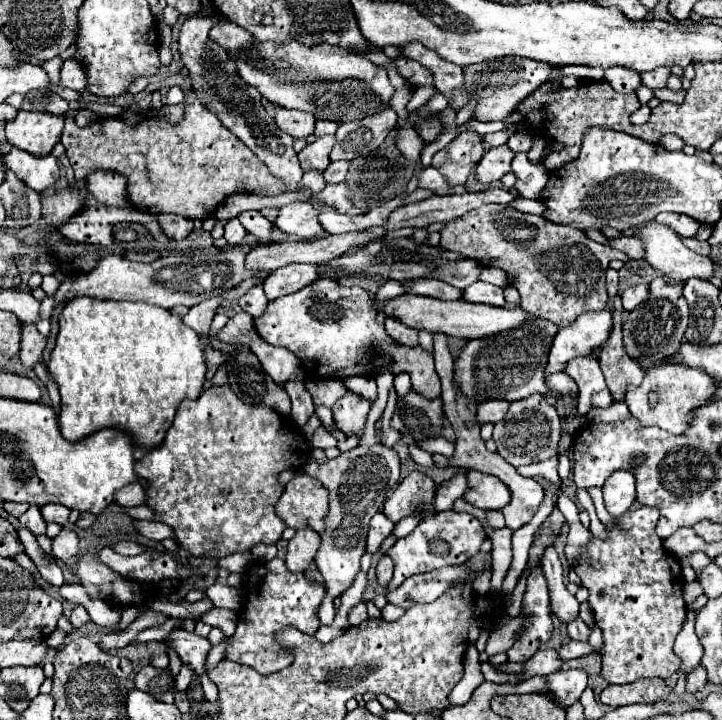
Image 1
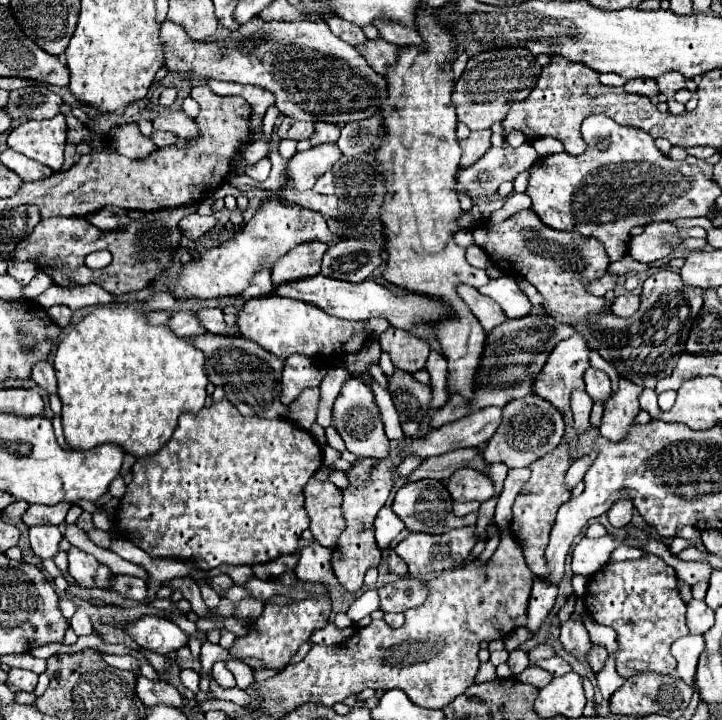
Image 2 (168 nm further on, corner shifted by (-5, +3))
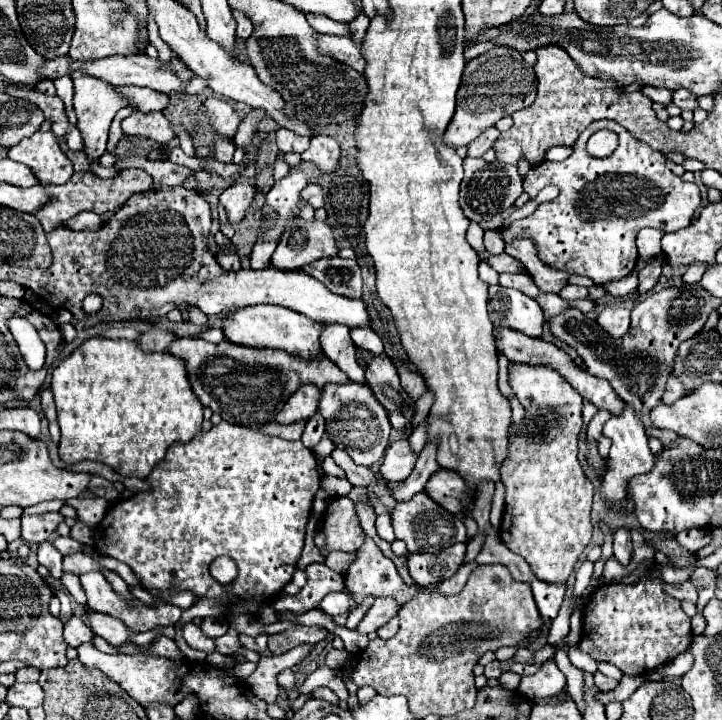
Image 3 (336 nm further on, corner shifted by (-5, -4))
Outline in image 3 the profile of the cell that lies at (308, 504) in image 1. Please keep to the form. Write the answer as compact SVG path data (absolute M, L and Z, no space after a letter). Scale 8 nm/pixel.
M348 496L332 498L324 510L320 532L326 540L326 550L342 550L356 552L364 540L364 532L360 528L358 516L354 512L354 504Z

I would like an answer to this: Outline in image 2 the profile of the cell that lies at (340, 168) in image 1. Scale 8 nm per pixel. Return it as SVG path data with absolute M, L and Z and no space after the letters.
M326 171L318 181L316 185L312 187L316 193L324 193L324 195L334 195L334 175L332 171Z

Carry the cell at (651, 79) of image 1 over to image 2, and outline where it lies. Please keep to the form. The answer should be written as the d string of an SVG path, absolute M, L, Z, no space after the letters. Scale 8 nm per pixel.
M664 73L664 75L660 75L660 77L656 79L656 83L658 83L660 91L662 91L666 97L674 97L676 91L680 91L680 89L686 87L686 79L684 79L684 75L680 75L680 73Z

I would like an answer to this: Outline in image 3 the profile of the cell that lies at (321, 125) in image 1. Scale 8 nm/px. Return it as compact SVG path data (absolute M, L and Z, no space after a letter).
M326 134L314 136L310 140L310 148L302 152L302 160L316 164L322 172L336 170L338 158L340 158L340 146L332 136L326 136Z

